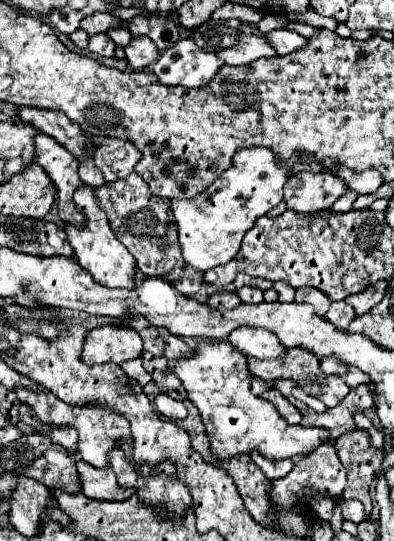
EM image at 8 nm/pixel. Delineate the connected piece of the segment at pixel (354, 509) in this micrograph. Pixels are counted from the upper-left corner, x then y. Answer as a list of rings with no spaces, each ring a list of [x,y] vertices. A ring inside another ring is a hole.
[[[346,500],[342,504],[342,516],[344,516],[344,520],[350,520],[354,524],[360,524],[362,520],[366,520],[362,502],[360,500]]]

